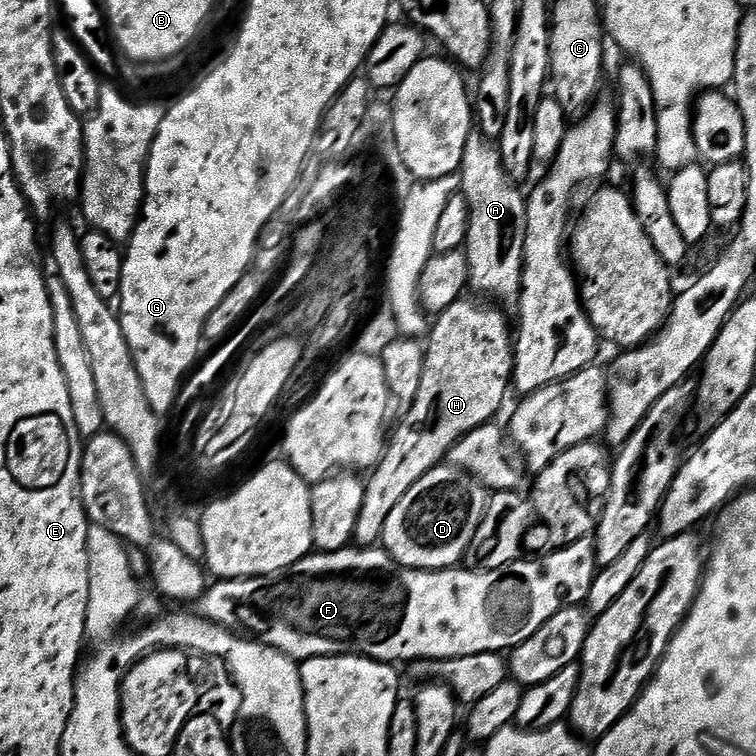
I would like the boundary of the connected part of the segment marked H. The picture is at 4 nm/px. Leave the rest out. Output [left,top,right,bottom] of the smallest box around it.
[353,300,514,546]

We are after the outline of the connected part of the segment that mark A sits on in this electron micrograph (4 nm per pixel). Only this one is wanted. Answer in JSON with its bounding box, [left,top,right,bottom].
[458,130,526,309]

